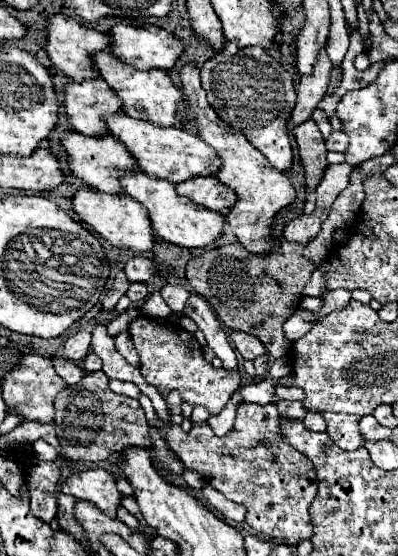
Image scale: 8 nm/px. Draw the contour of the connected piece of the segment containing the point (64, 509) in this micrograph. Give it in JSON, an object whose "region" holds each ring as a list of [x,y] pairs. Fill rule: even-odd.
{"region":[[[57,493],[57,521],[59,521],[59,527],[71,535],[75,535],[77,539],[85,539],[83,535],[83,529],[77,525],[75,517],[73,517],[73,507],[75,507],[75,499],[73,497],[67,497],[63,493]]]}

